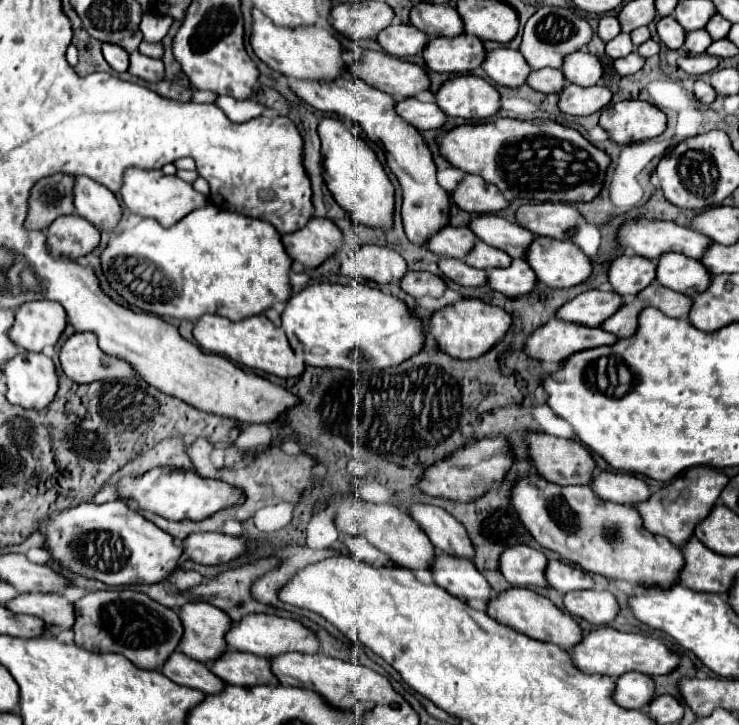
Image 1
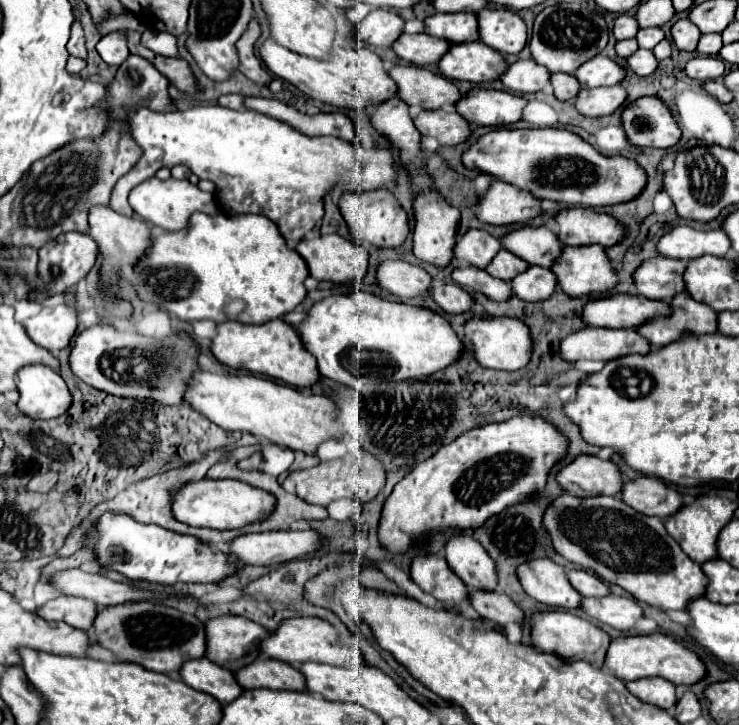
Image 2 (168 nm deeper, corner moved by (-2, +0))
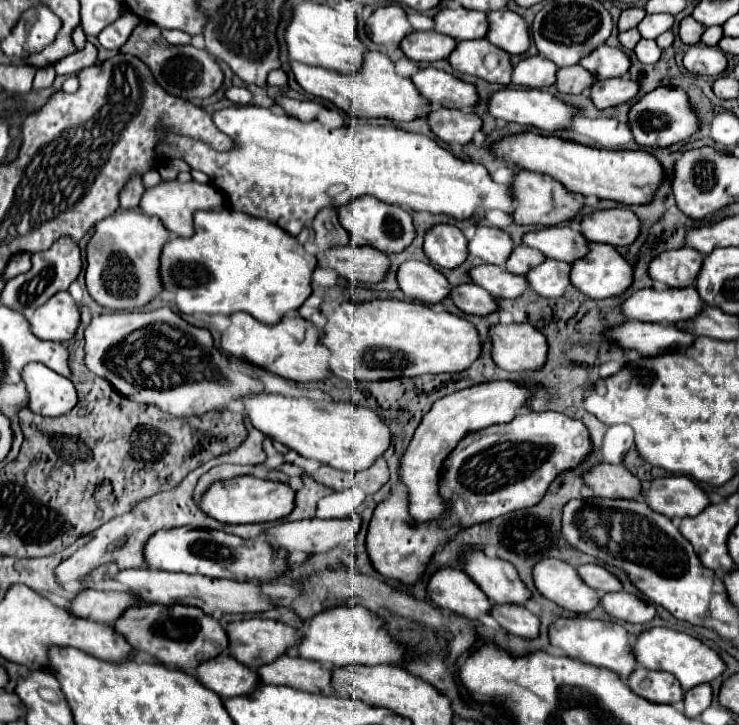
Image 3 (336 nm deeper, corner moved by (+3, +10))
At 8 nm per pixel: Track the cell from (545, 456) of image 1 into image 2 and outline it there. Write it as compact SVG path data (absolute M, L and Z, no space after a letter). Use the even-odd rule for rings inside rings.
M580 454L570 464L562 466L558 484L574 496L614 496L622 490L622 476L614 462L600 460L598 456Z

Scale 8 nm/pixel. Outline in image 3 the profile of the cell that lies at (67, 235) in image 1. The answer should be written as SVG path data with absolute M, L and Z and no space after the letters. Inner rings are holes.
M63 238L63 240L57 240L49 250L33 254L31 262L33 262L31 270L11 278L1 292L1 302L7 304L7 308L25 314L27 318L33 314L35 308L43 306L57 292L67 290L71 282L77 280L81 272L81 252L79 252L79 246L71 238Z

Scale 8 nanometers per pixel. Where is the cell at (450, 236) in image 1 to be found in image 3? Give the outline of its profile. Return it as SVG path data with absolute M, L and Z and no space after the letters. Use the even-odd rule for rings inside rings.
M477 226L475 238L469 242L469 254L481 258L485 264L503 266L513 252L513 240L507 232L489 226Z

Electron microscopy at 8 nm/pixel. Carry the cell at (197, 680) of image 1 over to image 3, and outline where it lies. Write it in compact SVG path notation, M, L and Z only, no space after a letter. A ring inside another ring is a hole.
M223 652L217 658L203 662L197 668L199 682L219 694L223 700L233 696L251 694L261 686L259 674L239 660L235 660L231 654Z

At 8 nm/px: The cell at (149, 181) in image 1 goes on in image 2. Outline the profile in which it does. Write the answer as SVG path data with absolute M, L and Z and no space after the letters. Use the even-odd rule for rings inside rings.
M156 176L144 180L142 184L138 184L136 188L130 190L130 206L134 208L134 212L138 216L142 216L146 222L152 222L168 232L178 232L182 228L186 228L188 218L194 212L206 212L206 214L218 214L218 204L214 194L210 192L202 192L198 186L190 184L188 180L176 180L176 178L168 178L168 180L160 180Z

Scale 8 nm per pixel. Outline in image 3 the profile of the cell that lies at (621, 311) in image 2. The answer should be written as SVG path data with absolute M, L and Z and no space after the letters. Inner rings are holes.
M643 288L633 292L621 306L623 314L639 322L689 322L703 308L703 300L695 288L673 288L673 290L651 290Z

